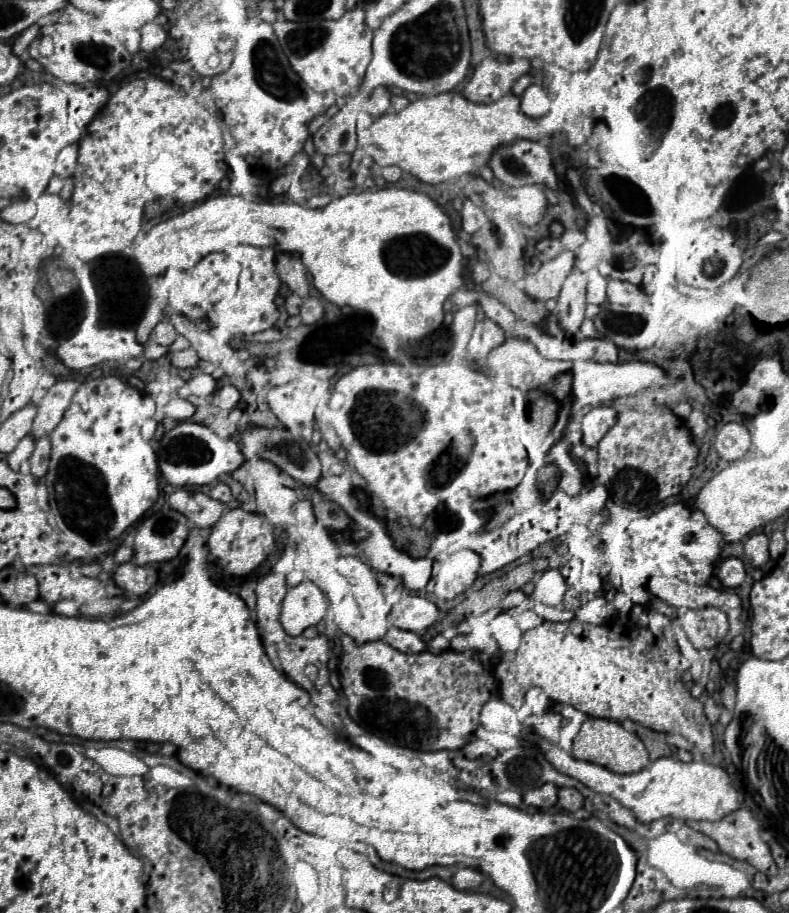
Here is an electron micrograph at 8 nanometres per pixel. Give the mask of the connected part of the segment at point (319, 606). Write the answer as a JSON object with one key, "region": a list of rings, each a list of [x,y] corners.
{"region":[[[302,581],[288,587],[286,597],[280,607],[280,625],[288,635],[302,635],[306,627],[318,625],[326,615],[326,599],[316,583]]]}

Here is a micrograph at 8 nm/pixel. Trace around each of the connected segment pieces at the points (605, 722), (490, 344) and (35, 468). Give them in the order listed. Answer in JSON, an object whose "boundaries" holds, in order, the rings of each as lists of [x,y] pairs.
{"boundaries":[[[[588,717],[582,723],[580,733],[574,737],[572,745],[572,755],[584,761],[592,761],[598,765],[608,767],[614,773],[634,773],[640,771],[650,763],[650,755],[642,739],[630,731],[626,731],[622,723],[612,721],[612,719],[598,719],[598,717]]],[[[482,319],[476,323],[476,329],[474,329],[472,339],[468,343],[468,351],[470,351],[472,359],[482,361],[490,355],[490,351],[500,347],[504,341],[506,341],[504,329],[490,319]]],[[[38,439],[30,457],[30,473],[36,479],[42,479],[48,471],[48,463],[50,463],[50,439]]]]}

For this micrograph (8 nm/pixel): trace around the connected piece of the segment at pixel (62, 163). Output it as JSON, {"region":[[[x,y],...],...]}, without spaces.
{"region":[[[70,145],[66,149],[60,151],[58,159],[56,159],[56,177],[60,179],[68,179],[74,175],[74,169],[76,169],[76,157],[78,157],[78,147],[76,145]]]}

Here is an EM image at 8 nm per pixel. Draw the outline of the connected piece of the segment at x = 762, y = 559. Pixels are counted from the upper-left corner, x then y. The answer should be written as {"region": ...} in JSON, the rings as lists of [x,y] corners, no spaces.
{"region":[[[754,533],[746,539],[744,543],[744,551],[746,551],[746,559],[750,565],[754,567],[762,567],[768,559],[768,545],[770,545],[770,537],[766,533]]]}

